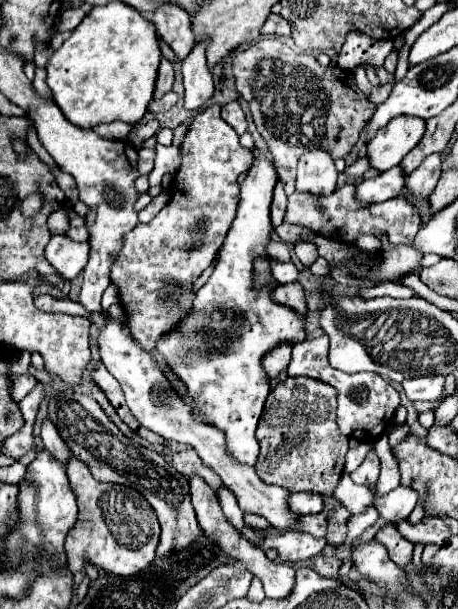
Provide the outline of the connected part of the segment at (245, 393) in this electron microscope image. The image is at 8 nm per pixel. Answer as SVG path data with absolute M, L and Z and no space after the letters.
M253 150L253 168L249 170L249 176L241 182L241 198L237 206L237 216L233 220L233 226L227 234L227 240L219 252L219 260L213 266L213 272L207 280L207 284L195 294L193 306L187 312L187 316L169 332L165 332L159 340L155 350L167 360L169 368L175 372L175 376L185 384L189 398L193 400L193 412L197 418L203 418L207 412L207 424L217 426L225 430L229 452L239 462L247 462L249 466L255 466L259 456L259 442L255 438L255 428L259 422L259 416L263 412L265 400L271 392L271 380L263 370L263 356L271 350L275 350L281 344L299 344L305 340L305 324L307 316L299 314L297 310L279 304L273 300L275 284L263 284L255 286L255 260L263 258L271 262L273 258L267 254L267 246L271 242L273 224L271 224L271 200L273 190L277 184L277 174L269 158L263 150Z

